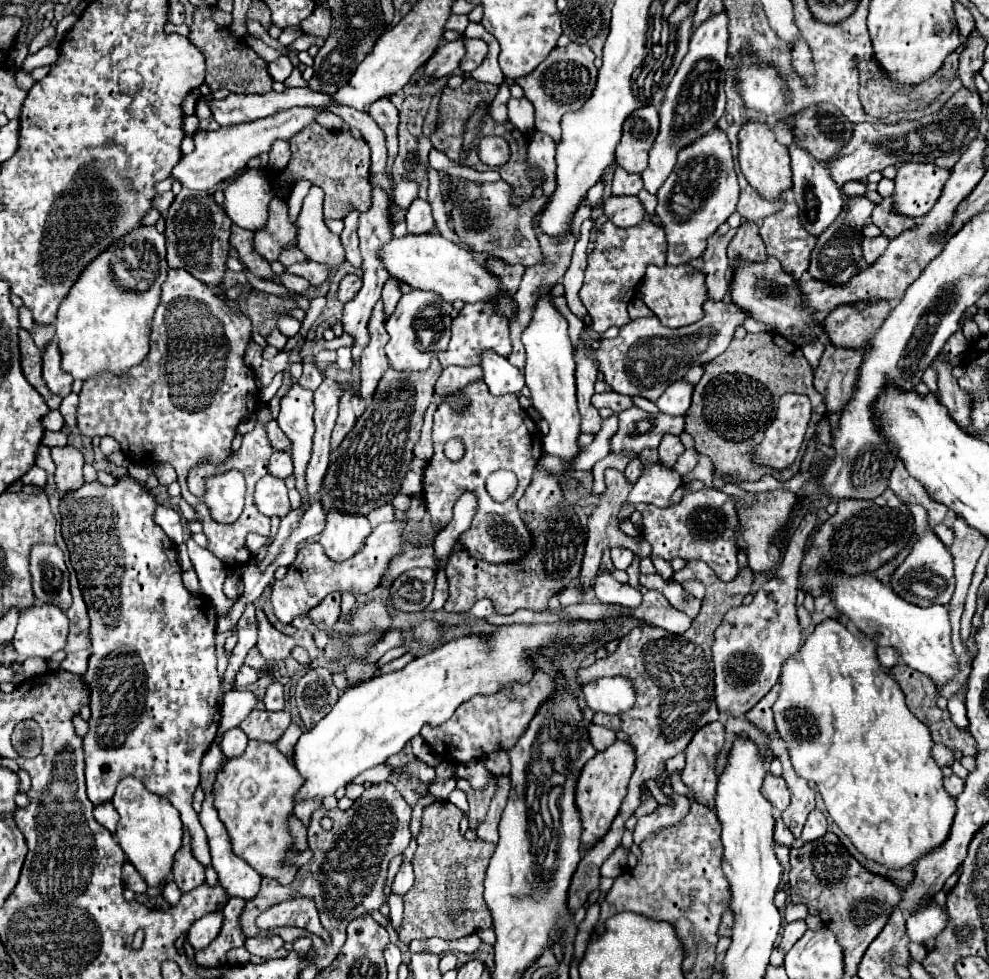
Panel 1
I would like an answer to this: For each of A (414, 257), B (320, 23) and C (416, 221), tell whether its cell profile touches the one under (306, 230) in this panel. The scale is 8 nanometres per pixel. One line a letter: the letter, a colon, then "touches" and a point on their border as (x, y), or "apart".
A: apart
B: apart
C: apart

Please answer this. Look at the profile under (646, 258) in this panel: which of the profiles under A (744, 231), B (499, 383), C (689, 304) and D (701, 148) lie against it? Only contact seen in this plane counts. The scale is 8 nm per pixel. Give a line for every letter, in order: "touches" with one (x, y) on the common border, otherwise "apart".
A: apart
B: apart
C: touches (644, 274)
D: touches (666, 244)

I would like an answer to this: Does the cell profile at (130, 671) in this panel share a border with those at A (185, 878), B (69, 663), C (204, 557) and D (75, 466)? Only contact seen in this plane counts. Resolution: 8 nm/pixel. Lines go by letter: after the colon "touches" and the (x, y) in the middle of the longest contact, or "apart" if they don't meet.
A: touches (192, 850)
B: touches (88, 662)
C: touches (211, 603)
D: touches (73, 489)

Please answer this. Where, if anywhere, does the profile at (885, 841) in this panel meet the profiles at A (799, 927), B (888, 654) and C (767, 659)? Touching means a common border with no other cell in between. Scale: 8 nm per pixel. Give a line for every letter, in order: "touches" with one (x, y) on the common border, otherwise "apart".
A: apart
B: touches (876, 653)
C: touches (784, 662)

